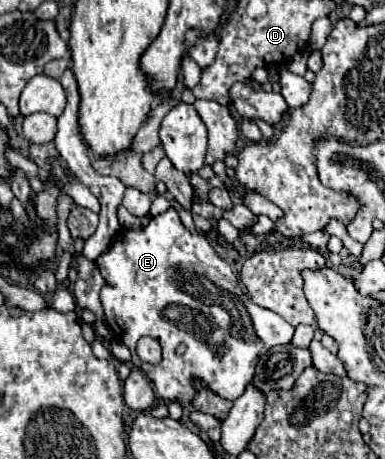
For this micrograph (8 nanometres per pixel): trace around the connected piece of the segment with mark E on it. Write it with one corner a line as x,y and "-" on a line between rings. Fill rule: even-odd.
174,208
152,218
152,222
142,230
118,232
112,246
96,260
96,266
106,280
106,286
100,290
100,300
108,326
112,328
114,336
130,348
132,364
148,374
156,386
156,392
164,400
192,402
198,394
194,378
202,380
214,394
236,400
250,384
258,358
272,346
290,344
294,336
294,328
282,316
248,300
248,296
238,286
238,278
234,276
232,268
216,254
206,234
190,232
180,222
-
142,336
152,336
160,342
160,364
146,364
138,358
136,342

